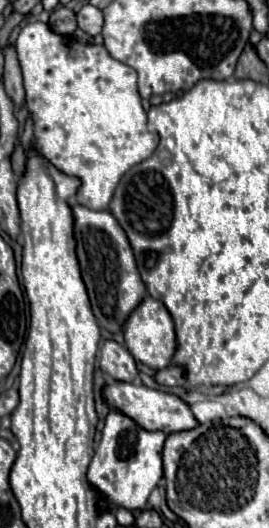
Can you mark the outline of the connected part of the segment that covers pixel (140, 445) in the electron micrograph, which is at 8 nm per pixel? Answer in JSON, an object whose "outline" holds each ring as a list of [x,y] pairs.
{"outline":[[[115,410],[109,412],[103,428],[103,438],[87,470],[87,480],[99,496],[97,498],[99,510],[113,512],[117,508],[125,508],[131,512],[139,512],[145,508],[149,494],[163,476],[161,450],[165,438],[167,436],[163,432],[147,432],[139,428],[131,418]]]}

